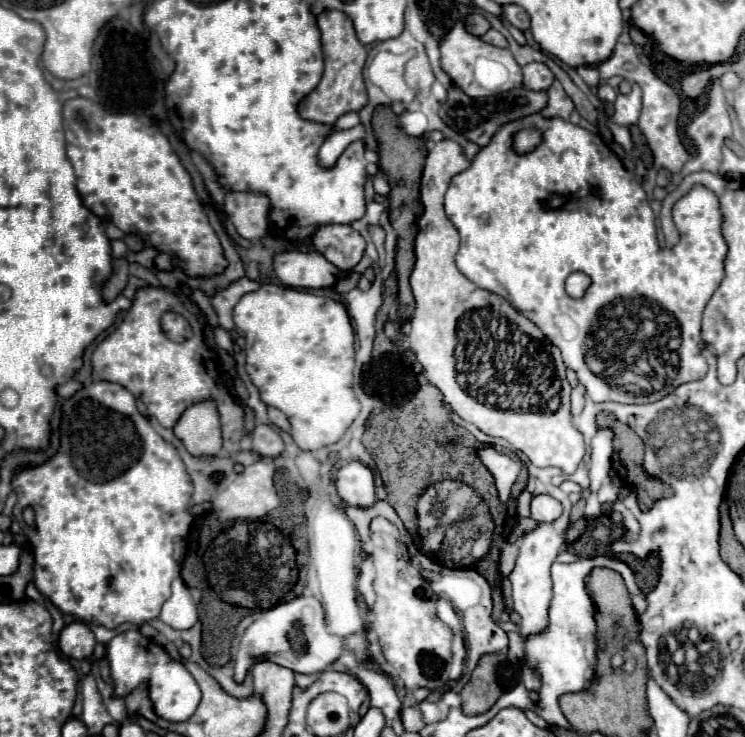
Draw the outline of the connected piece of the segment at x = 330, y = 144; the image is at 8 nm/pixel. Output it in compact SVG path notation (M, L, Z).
M358 124L358 126L350 128L350 130L344 130L342 134L330 134L330 136L324 140L322 148L320 148L320 154L318 154L320 164L322 164L322 166L332 166L332 164L336 162L336 156L340 156L340 152L344 152L344 148L346 148L350 142L364 138L364 134L366 134L364 124Z

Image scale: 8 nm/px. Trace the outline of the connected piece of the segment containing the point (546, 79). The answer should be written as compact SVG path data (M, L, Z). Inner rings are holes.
M532 62L532 64L526 64L522 68L524 72L524 86L526 88L532 88L532 90L548 90L554 82L554 74L552 70L542 64L542 62Z

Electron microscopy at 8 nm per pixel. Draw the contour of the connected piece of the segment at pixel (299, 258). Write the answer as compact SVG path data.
M282 252L274 260L274 272L282 284L292 288L324 288L340 278L340 270L320 252Z

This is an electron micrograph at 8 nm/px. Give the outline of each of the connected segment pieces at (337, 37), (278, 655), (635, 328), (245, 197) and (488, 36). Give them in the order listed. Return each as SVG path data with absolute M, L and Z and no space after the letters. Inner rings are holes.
M324 10L318 16L318 28L322 32L322 52L324 52L324 76L316 90L306 96L300 104L300 114L306 120L316 120L322 124L336 122L342 114L350 110L360 110L366 106L366 88L362 78L362 68L366 62L366 48L358 42L352 20L340 10Z
M298 596L290 602L282 602L274 608L268 608L268 610L262 610L256 614L256 620L246 628L246 632L240 640L240 648L236 654L236 666L234 666L234 678L236 678L236 682L242 682L246 676L246 670L256 660L262 660L262 658L268 658L280 666L288 666L294 672L312 674L312 672L326 670L334 660L340 658L342 652L344 652L344 640L326 630L320 602L312 596ZM296 626L300 626L300 632L304 634L304 640L306 640L304 652L296 652L288 638L288 634Z
M528 116L528 120L516 120L516 122L500 128L500 132L496 132L496 136L490 140L490 144L484 146L478 152L478 156L474 156L470 168L452 178L448 192L446 192L446 198L444 198L444 206L446 206L448 218L454 222L454 226L460 232L460 250L456 254L456 266L460 268L460 272L464 272L464 276L468 276L480 288L488 288L490 292L496 292L504 298L508 296L508 302L518 312L526 314L544 332L544 336L548 336L548 340L560 348L566 368L572 368L578 374L578 380L586 386L588 396L594 402L646 404L646 402L656 402L656 400L664 398L666 394L670 394L674 388L678 388L684 382L704 378L706 372L708 372L708 364L706 364L706 358L702 356L702 348L700 348L700 322L702 322L702 312L704 312L710 296L714 294L720 280L724 278L722 260L726 256L726 242L720 234L722 216L720 216L720 208L718 208L718 200L716 200L714 192L708 192L708 188L704 188L704 186L696 186L682 200L688 200L686 206L682 204L682 208L688 208L688 204L690 204L690 216L682 216L680 218L682 222L678 222L680 242L670 250L660 250L658 238L656 238L656 228L654 228L654 214L652 214L652 208L648 204L644 188L640 186L636 176L624 168L620 158L604 144L600 134L584 130L580 126L574 126L572 122L566 122L562 118L550 118L548 120L548 118L542 118L542 116ZM524 128L542 130L542 142L536 144L530 152L518 154L512 148L512 138ZM554 194L560 194L564 198L564 204L560 208L548 208L546 206L546 202ZM574 272L584 272L592 280L590 286L588 286L588 292L578 300L570 298L566 294L566 288L564 288L566 278Z
M228 192L224 198L224 210L242 238L254 242L266 236L268 232L268 198L266 196Z
M488 30L484 36L482 36L488 44L494 44L494 46L500 46L500 48L506 48L508 46L508 40L498 32L498 30Z

